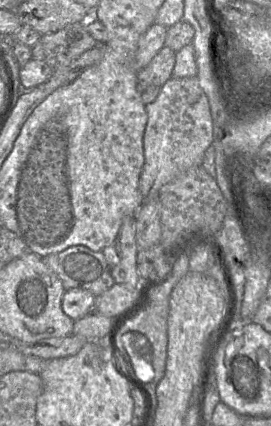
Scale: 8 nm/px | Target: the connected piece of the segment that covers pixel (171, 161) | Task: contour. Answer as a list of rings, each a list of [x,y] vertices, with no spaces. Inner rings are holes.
[[[196,76],[167,80],[157,98],[146,105],[147,123],[143,135],[144,165],[139,179],[142,197],[158,198],[160,188],[194,166],[201,166],[206,150],[214,141],[209,102]]]

